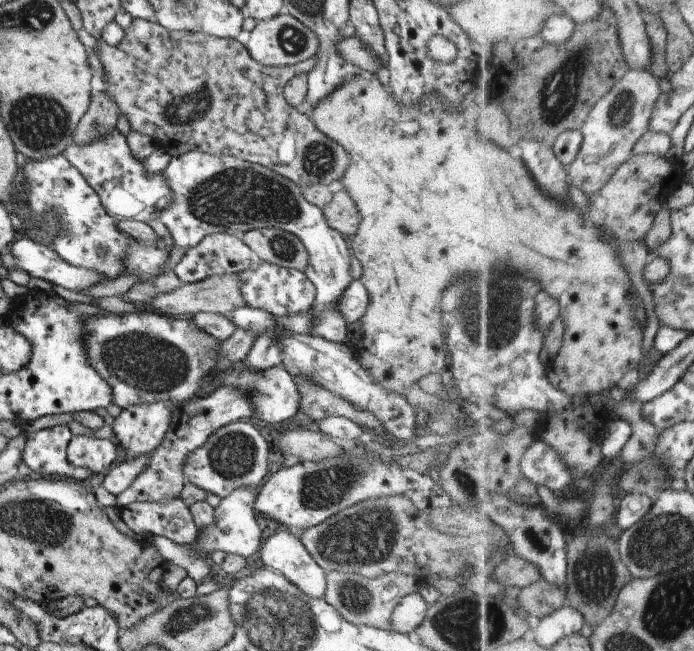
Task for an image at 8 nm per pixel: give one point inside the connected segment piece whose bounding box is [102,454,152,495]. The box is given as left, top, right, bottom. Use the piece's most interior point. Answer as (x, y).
(120, 478)

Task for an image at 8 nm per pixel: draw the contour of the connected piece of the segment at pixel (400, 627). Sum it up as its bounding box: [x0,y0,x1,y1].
[390,592,428,635]

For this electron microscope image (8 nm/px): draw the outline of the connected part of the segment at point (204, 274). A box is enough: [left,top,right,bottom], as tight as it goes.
[173,233,252,284]

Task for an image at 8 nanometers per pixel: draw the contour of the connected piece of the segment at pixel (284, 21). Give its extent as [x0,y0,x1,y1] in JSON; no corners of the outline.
[245,14,318,67]

